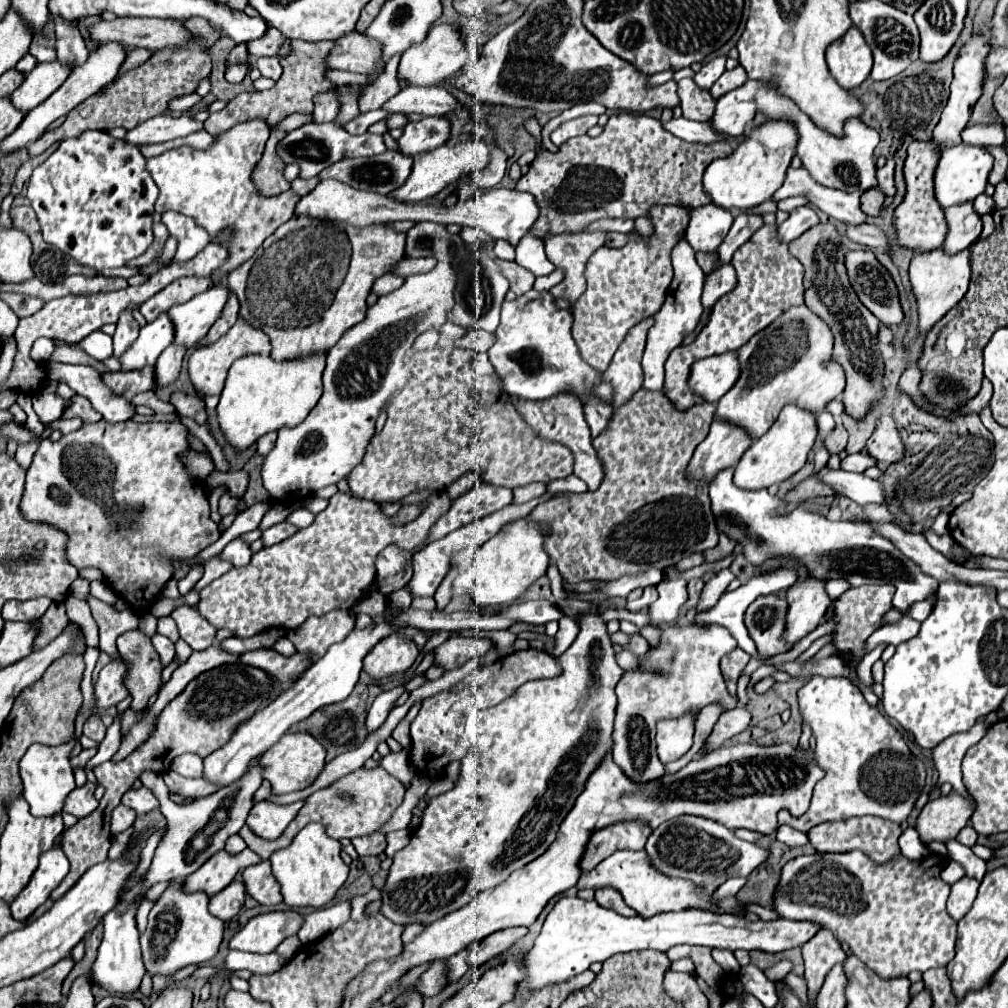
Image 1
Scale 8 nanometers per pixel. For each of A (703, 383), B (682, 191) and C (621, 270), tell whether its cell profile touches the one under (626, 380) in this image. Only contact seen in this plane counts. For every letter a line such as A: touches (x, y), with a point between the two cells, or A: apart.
A: apart
B: apart
C: touches (624, 340)

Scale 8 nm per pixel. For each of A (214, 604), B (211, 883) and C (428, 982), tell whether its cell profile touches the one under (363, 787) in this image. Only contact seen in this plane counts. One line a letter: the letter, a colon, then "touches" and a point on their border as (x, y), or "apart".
A: apart
B: touches (255, 852)
C: apart

